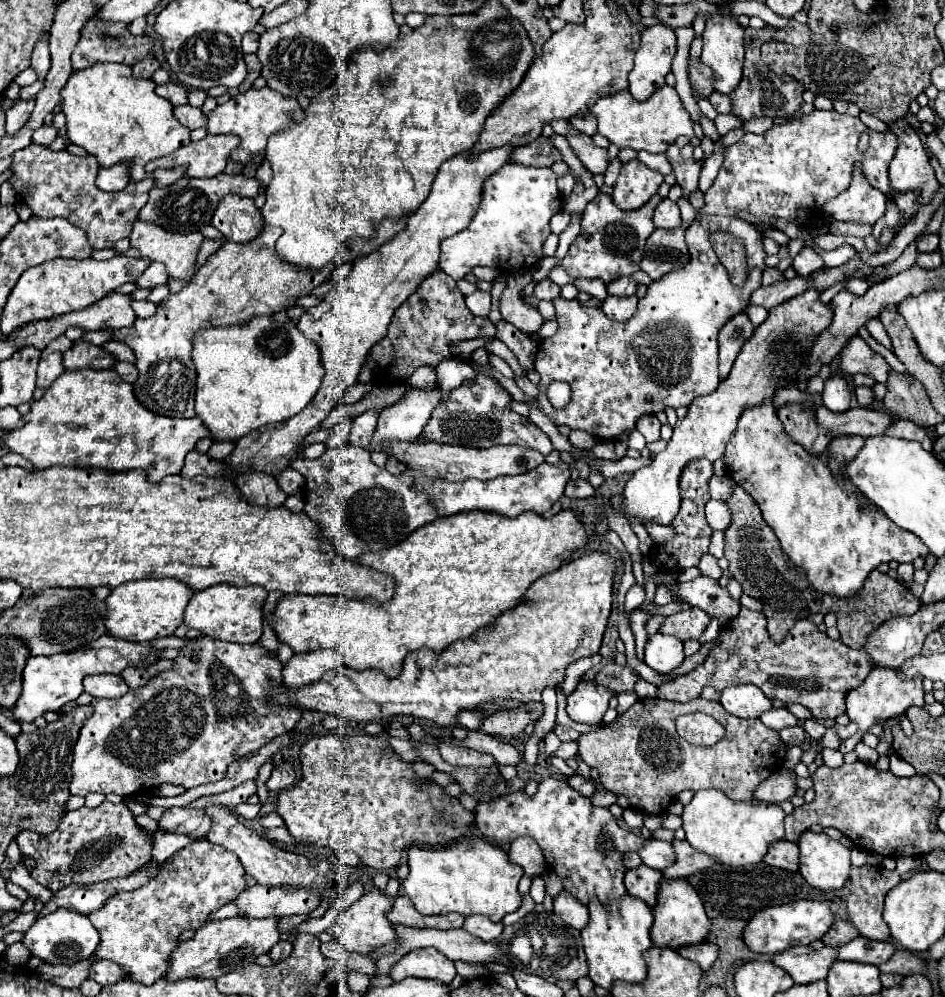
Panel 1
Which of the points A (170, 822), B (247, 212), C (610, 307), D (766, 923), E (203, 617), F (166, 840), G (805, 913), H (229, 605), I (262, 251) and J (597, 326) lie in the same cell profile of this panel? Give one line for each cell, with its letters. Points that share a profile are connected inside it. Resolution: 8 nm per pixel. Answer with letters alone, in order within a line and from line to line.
A
B
C
D G
E H
F
I
J

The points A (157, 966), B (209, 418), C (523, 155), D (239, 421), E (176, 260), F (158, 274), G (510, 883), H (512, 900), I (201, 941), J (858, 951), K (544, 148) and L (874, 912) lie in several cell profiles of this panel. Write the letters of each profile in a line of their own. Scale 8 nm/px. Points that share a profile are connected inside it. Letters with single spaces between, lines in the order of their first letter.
A
B D
C K
E
F
G H
I
J
L

